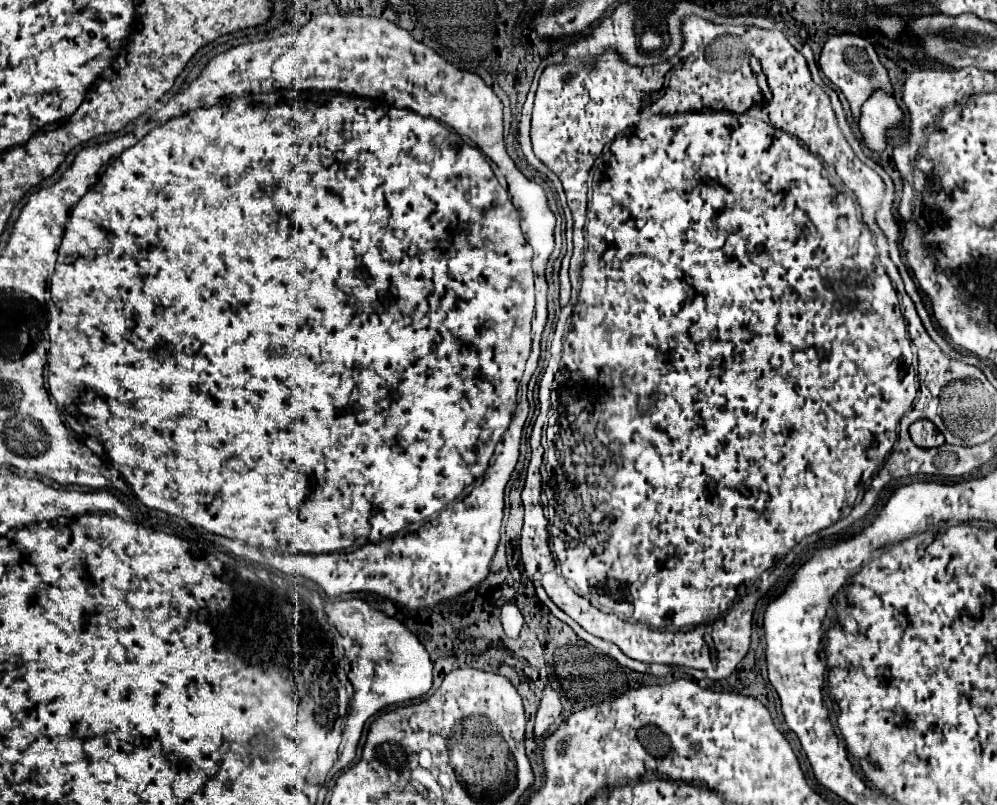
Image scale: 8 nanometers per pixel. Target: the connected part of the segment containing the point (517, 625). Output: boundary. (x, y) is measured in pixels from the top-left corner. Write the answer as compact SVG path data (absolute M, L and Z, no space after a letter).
M504 604L502 612L500 612L500 622L504 626L504 632L510 638L516 638L524 626L524 618L520 614L520 610L514 604Z

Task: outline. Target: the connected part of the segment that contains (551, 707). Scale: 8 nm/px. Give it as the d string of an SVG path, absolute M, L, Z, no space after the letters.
M546 684L544 692L542 692L538 714L536 714L536 728L534 728L536 738L542 738L542 734L546 734L550 730L554 720L560 718L560 714L562 714L560 694L550 684Z

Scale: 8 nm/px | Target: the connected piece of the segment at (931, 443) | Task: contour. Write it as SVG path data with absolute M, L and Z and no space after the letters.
M916 420L910 424L910 436L920 448L936 448L944 444L942 432L930 420Z

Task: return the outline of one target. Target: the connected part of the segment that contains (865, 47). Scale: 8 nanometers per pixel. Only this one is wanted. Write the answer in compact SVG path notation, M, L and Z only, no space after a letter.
M840 34L830 38L820 54L820 70L826 74L826 78L838 86L838 90L846 96L850 110L852 110L852 118L858 124L860 120L860 108L864 104L864 100L868 100L868 96L872 96L872 92L876 88L884 88L890 96L894 94L892 82L888 78L888 70L884 68L884 64L878 60L878 54L874 50L874 46L862 38L862 36L854 36L854 34Z

